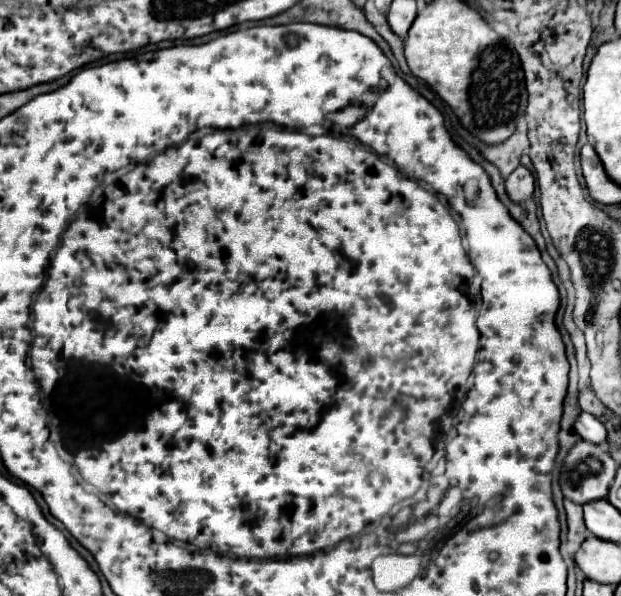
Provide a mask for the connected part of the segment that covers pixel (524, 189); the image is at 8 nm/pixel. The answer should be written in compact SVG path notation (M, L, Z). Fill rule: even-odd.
M519 166L505 180L505 190L513 202L525 202L535 192L535 178L527 168Z

